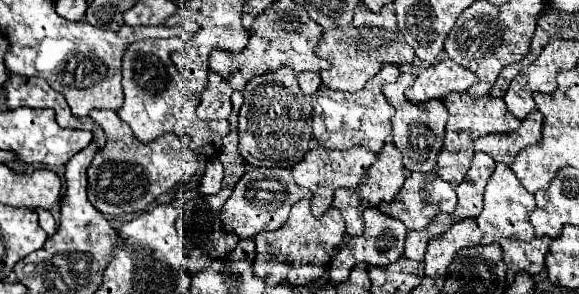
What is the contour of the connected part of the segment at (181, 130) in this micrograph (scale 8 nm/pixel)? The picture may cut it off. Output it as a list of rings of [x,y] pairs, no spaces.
[[[148,38],[148,40],[140,40],[140,44],[132,44],[124,50],[124,56],[122,56],[122,88],[124,88],[124,106],[118,110],[118,116],[132,128],[134,136],[140,140],[140,142],[152,142],[154,138],[162,136],[164,132],[176,132],[182,142],[194,150],[200,158],[210,158],[210,156],[216,156],[222,148],[222,138],[230,132],[230,126],[228,122],[206,122],[206,120],[200,120],[196,116],[196,104],[190,104],[188,106],[188,98],[196,98],[196,96],[188,96],[184,90],[178,90],[176,82],[178,82],[178,70],[176,70],[176,64],[172,62],[172,50],[180,48],[184,44],[182,38],[170,38],[170,40],[154,40],[154,38]]]

